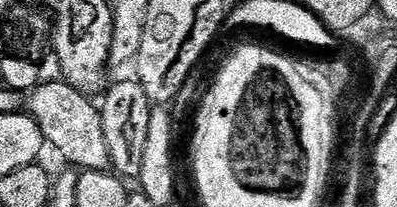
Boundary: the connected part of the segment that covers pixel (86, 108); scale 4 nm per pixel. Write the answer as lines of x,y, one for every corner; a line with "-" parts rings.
62,80
40,81
29,94
29,113
41,128
43,141
67,161
71,168
84,170
111,170
109,144
105,144
105,128
101,128
102,109
95,106
88,95
82,94

